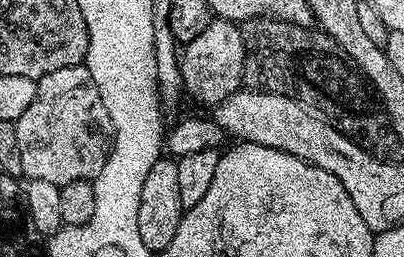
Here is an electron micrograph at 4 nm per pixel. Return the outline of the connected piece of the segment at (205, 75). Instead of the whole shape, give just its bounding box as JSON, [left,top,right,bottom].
[179,18,245,106]

